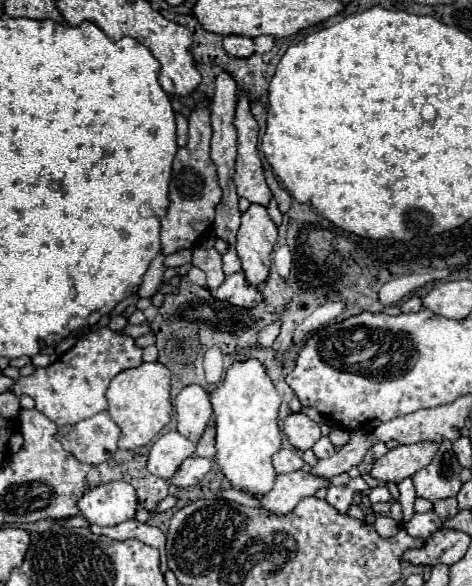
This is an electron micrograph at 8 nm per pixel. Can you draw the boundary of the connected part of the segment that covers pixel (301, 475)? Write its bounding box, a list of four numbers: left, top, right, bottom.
[261,472,329,514]

